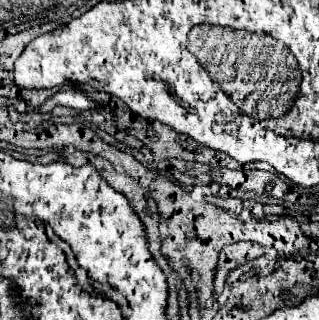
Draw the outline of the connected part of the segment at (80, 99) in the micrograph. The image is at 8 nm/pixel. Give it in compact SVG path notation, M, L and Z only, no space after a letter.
M74 88L54 94L50 100L44 102L42 112L50 112L56 104L62 104L62 106L68 106L68 108L74 108L74 110L92 110L92 108L96 108L96 102L92 102L90 98L86 98L82 92L78 92Z

